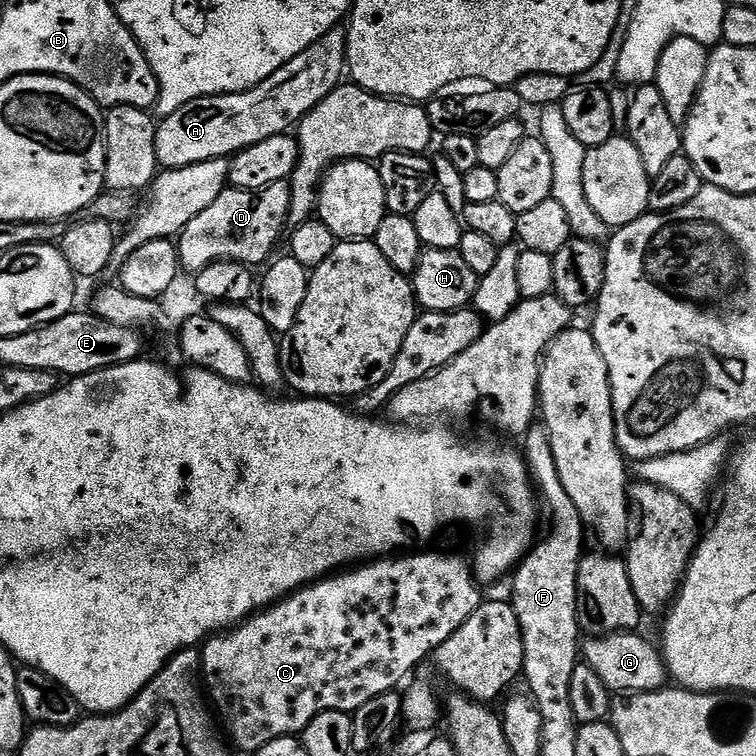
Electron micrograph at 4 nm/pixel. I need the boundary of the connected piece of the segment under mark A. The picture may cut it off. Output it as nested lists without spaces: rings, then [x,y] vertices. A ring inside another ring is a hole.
[[[343,27],[332,28],[321,40],[314,42],[298,58],[286,62],[266,82],[254,86],[245,92],[235,92],[225,96],[207,96],[198,98],[194,102],[186,102],[174,114],[163,117],[156,126],[156,153],[160,168],[167,170],[169,168],[185,168],[194,166],[198,162],[210,162],[211,160],[223,160],[231,157],[233,154],[254,146],[258,142],[266,142],[266,138],[274,138],[291,133],[299,125],[301,118],[326,94],[330,94],[334,89],[340,87],[346,76],[346,65],[348,62],[348,33]]]

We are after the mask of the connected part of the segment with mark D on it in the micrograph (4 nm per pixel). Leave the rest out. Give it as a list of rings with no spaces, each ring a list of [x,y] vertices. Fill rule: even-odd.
[[[288,180],[274,182],[260,192],[247,192],[231,186],[225,188],[218,198],[214,198],[211,206],[206,206],[194,222],[180,231],[178,251],[181,269],[195,274],[219,260],[233,260],[245,266],[263,265],[273,255],[272,247],[279,242],[280,235],[281,240],[285,235],[289,210]]]

